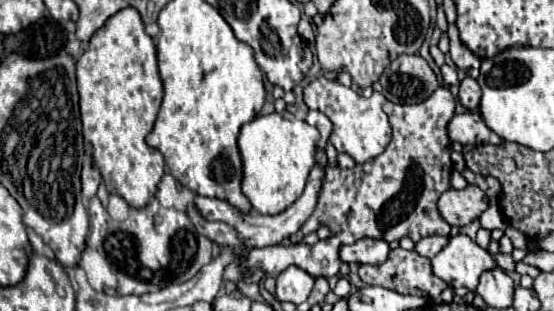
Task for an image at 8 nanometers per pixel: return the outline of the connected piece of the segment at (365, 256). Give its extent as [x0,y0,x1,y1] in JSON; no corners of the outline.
[342,238,390,264]

